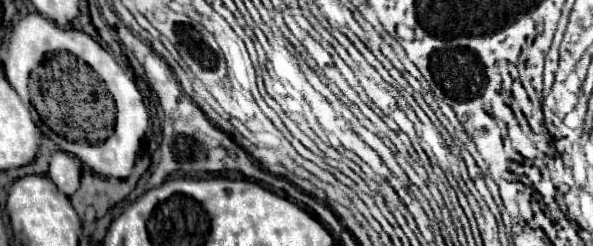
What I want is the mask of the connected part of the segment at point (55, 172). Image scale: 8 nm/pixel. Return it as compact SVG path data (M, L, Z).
M57 151L51 157L47 175L59 187L59 191L63 191L67 197L71 197L79 187L81 167L75 163L75 159L71 155L67 155L65 151Z

